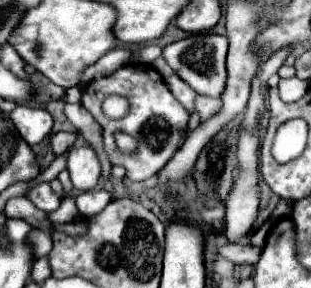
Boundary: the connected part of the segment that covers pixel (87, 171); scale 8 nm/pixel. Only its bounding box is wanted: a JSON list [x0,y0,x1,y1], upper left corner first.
[68,147,100,191]

